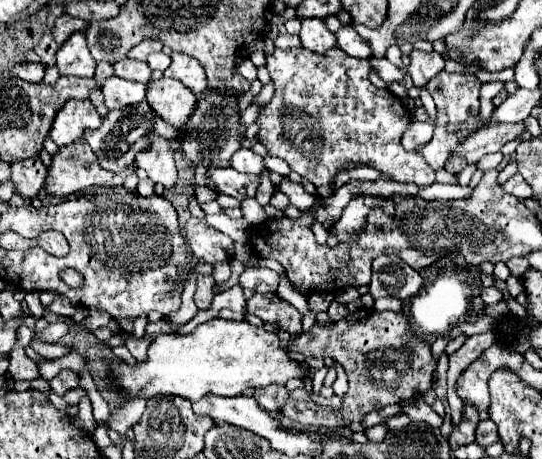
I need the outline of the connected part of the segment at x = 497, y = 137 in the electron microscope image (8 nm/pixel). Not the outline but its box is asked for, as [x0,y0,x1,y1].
[456,122,526,162]

